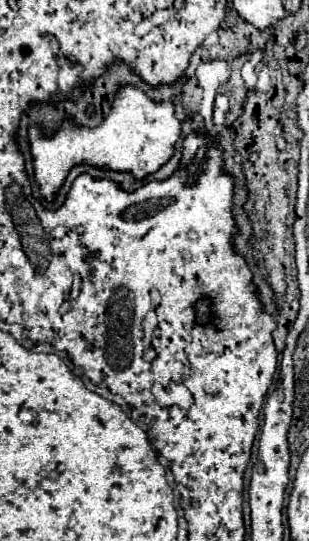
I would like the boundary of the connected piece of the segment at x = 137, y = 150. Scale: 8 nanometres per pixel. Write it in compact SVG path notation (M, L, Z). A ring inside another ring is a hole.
M120 87L112 101L112 111L100 127L76 127L72 119L66 119L52 137L46 137L40 127L28 129L34 179L46 201L56 199L70 169L82 163L104 171L128 171L134 181L142 181L170 161L180 133L182 121L176 117L174 103L148 99L138 87Z

